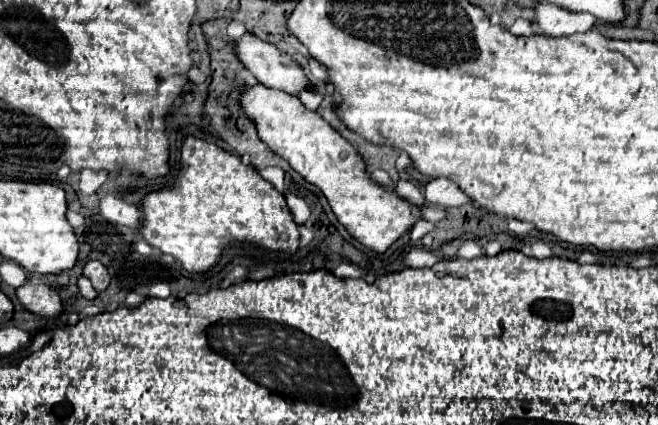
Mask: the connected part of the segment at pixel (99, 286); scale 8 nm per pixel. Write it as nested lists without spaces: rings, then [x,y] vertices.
[[[98,260],[86,262],[86,266],[84,266],[84,276],[92,282],[92,286],[94,286],[98,292],[104,290],[104,288],[108,288],[108,284],[110,284],[110,274],[108,274],[106,266],[104,266],[102,262],[98,262]]]

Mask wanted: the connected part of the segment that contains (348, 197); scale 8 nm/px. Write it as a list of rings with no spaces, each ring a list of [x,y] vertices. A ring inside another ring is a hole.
[[[262,84],[244,86],[240,94],[240,108],[254,122],[258,138],[274,154],[282,156],[302,178],[324,192],[336,218],[364,246],[384,252],[420,220],[420,214],[412,216],[408,202],[372,182],[356,150],[336,130],[332,130],[326,120],[322,120],[316,112],[310,112],[296,96]]]

